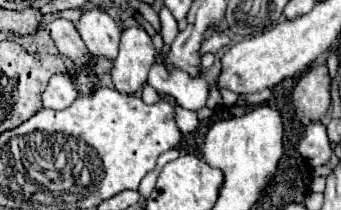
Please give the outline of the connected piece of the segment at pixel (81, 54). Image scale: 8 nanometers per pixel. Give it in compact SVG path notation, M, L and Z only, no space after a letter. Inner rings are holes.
M57 18L51 24L45 26L47 32L51 34L51 38L55 40L57 48L61 54L65 54L69 60L73 60L77 66L85 66L89 64L87 58L87 48L79 36L79 32L75 30L73 22L65 20L65 18Z

